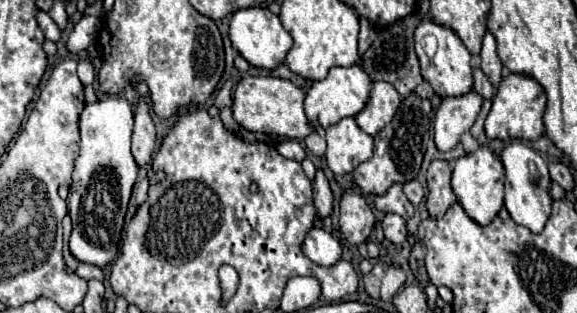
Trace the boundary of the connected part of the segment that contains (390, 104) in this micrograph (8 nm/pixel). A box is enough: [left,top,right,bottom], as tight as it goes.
[355,82,401,136]

